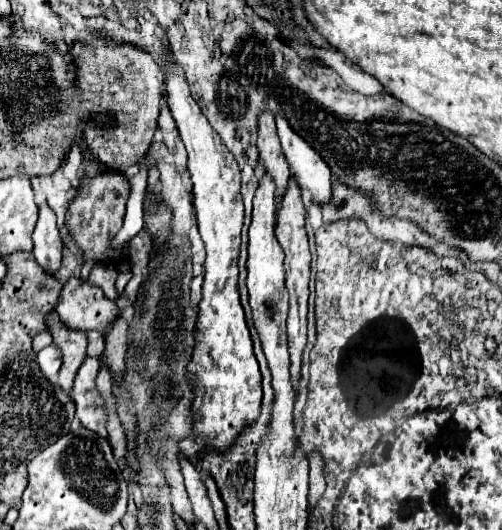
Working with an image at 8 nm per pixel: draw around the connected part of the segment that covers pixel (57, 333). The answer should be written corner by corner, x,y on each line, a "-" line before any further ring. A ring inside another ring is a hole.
52,312
48,316
48,328
50,334
54,338
54,344
60,348
62,352
62,368
58,372
58,380
56,384
70,392
74,386
74,378
78,372
78,366
82,366
84,358
86,358
86,332
78,332
78,330
66,330
66,326
62,326
62,322
58,322
58,314

